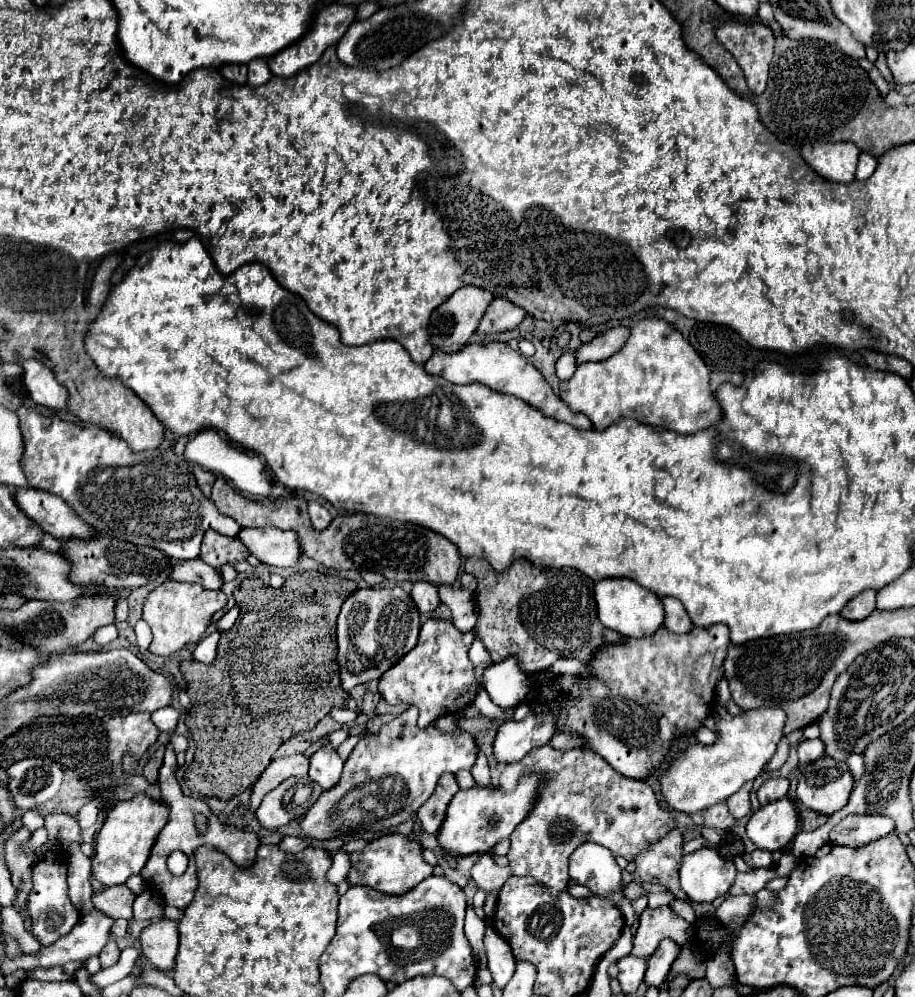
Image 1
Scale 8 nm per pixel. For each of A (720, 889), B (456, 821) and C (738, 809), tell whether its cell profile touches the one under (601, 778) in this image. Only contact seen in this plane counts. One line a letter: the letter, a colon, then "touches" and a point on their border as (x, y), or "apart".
A: apart
B: touches (534, 799)
C: apart

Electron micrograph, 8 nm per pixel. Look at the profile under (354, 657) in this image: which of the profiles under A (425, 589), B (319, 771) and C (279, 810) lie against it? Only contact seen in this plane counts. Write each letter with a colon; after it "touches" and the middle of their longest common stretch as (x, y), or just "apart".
A: touches (414, 602)
B: apart
C: apart

